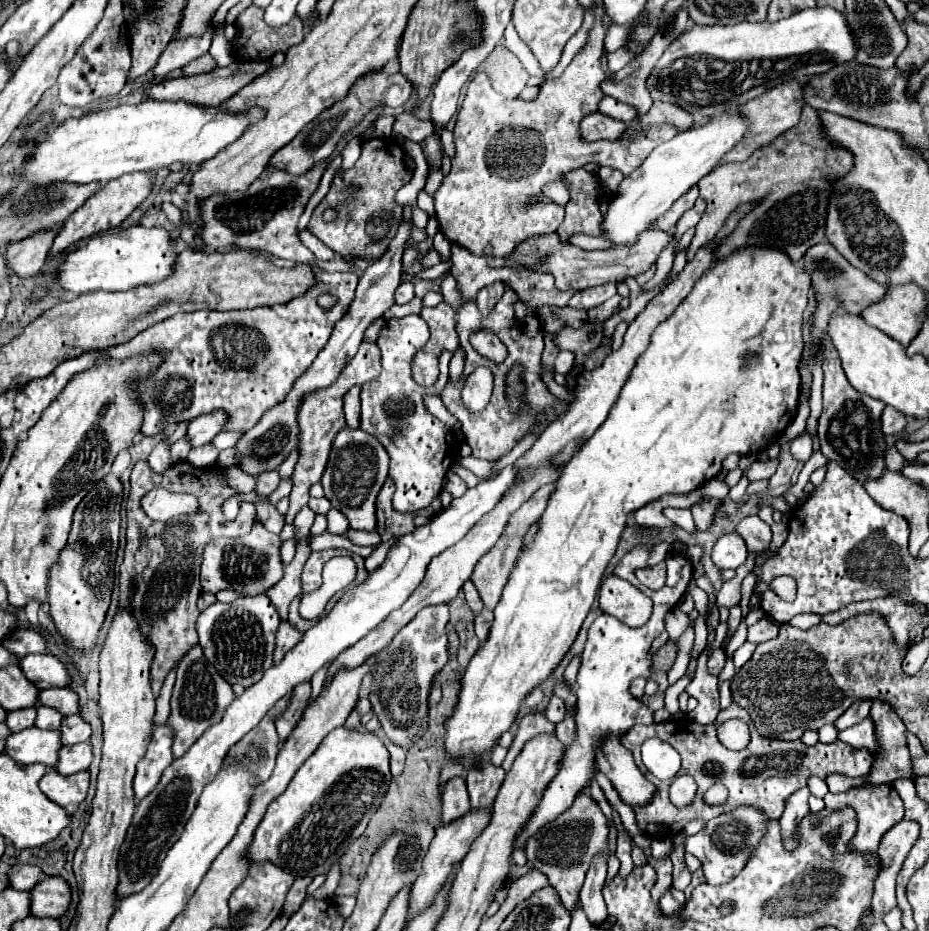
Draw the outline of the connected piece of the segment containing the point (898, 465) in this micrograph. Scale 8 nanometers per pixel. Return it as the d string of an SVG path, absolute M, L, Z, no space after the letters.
M886 449L884 459L886 459L886 467L888 467L890 471L900 471L904 465L908 465L908 461L906 461L896 449Z

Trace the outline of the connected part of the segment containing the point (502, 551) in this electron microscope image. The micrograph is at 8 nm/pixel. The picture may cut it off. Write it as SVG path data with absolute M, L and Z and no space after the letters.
M548 483L548 485L544 485L542 489L538 489L538 491L512 515L512 519L510 519L510 523L506 525L506 529L504 529L502 537L498 539L498 543L476 563L476 569L474 569L474 573L472 573L470 579L472 579L472 583L476 585L476 589L478 589L478 593L480 593L482 603L484 603L486 609L494 611L494 607L498 605L500 595L502 595L502 589L504 589L504 583L508 581L508 575L512 573L512 569L514 569L514 565L516 565L516 559L518 559L518 555L520 555L522 535L526 533L526 529L528 529L538 517L542 517L542 511L546 509L548 499L550 499L550 495L554 493L554 489L556 489L556 483Z

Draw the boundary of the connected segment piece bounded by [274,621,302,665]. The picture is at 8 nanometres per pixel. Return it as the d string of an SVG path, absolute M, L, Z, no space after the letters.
M288 621L280 623L278 633L276 633L276 649L274 649L274 665L284 659L284 655L294 649L302 639L302 633L298 633Z

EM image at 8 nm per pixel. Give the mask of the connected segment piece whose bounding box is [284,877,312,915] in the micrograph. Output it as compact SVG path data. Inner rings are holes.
M296 877L296 881L292 883L288 895L286 895L286 901L284 901L284 913L286 915L292 915L304 901L306 897L306 887L310 885L310 877Z

